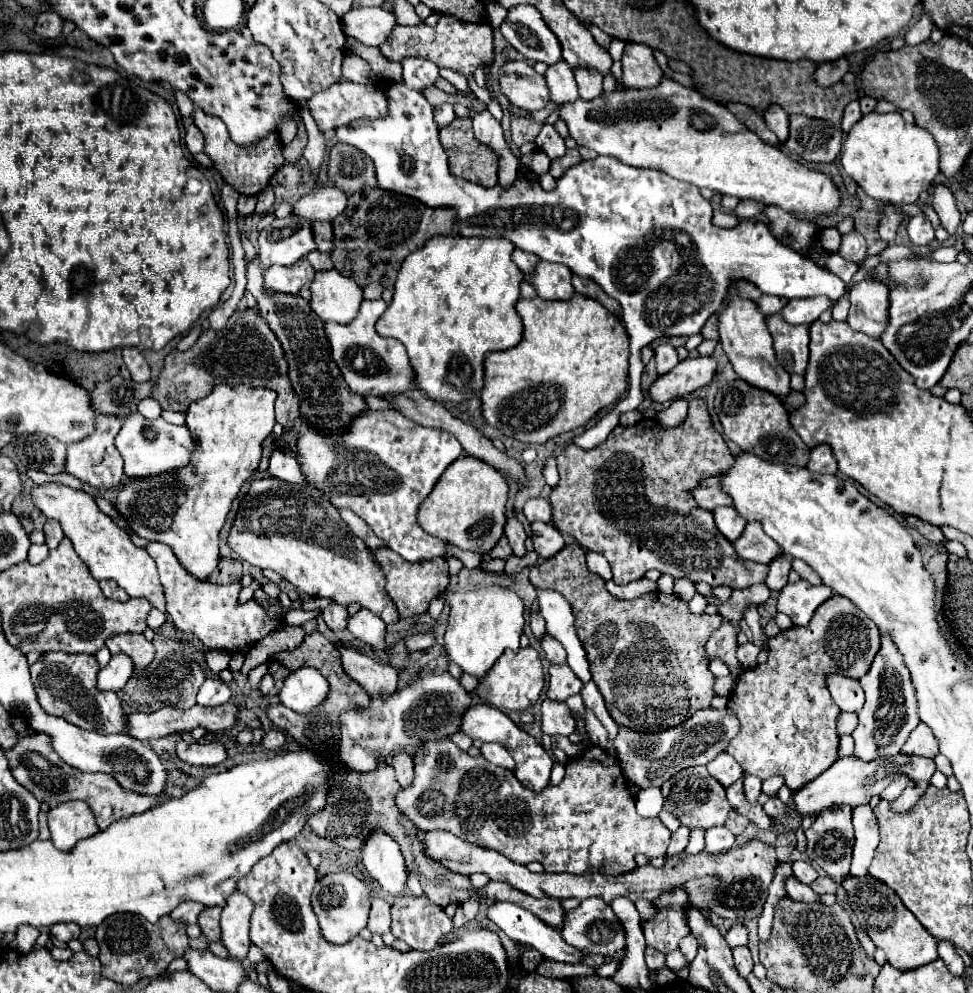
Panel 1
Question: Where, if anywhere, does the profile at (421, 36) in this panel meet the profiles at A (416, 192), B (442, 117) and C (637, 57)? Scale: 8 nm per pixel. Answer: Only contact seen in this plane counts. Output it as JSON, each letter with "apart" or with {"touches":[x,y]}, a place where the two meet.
{"A":{"touches":[423,59]},"B":"apart","C":"apart"}

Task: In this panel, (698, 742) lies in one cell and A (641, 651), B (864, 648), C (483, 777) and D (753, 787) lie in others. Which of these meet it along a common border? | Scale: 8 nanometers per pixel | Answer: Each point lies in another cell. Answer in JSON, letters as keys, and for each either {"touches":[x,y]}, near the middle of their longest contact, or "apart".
{"A":{"touches":[664,729]},"B":{"touches":[739,726]},"C":{"touches":[621,769]},"D":"apart"}

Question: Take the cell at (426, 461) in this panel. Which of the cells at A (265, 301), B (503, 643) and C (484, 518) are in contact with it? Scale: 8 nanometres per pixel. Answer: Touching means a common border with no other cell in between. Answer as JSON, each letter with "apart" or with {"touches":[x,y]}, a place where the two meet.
{"A":{"touches":[332,434]},"B":"apart","C":{"touches":[426,497]}}

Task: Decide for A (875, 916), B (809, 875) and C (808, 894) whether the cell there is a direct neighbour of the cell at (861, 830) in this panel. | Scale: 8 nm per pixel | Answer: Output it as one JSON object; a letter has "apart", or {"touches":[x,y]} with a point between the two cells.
{"A":{"touches":[857,876]},"B":"apart","C":"apart"}

